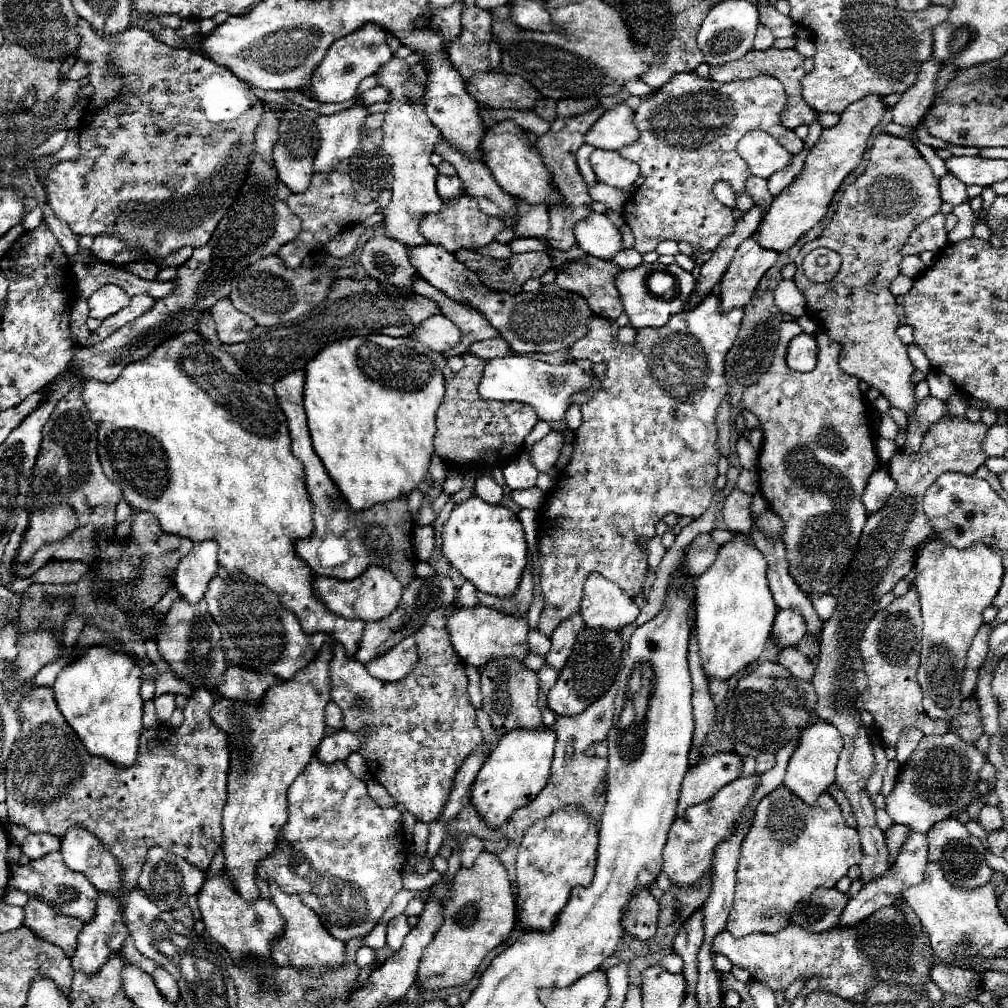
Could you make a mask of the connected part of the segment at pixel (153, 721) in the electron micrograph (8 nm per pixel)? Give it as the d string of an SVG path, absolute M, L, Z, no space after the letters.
M149 700L149 702L145 702L145 708L143 708L143 726L145 726L145 728L153 728L153 726L157 726L157 724L161 724L161 722L159 722L157 716L155 716L153 700Z

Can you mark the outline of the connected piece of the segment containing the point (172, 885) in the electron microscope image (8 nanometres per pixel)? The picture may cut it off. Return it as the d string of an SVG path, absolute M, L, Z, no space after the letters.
M151 848L149 854L147 854L147 862L143 866L143 872L141 872L137 884L147 892L147 896L161 910L173 912L173 910L181 908L181 906L185 906L189 896L193 896L193 894L197 894L201 890L203 882L205 882L205 872L193 868L191 864L187 864L179 856L173 856L171 852L165 852L163 848Z

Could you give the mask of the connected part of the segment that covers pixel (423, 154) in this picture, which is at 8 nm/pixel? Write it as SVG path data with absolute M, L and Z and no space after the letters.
M391 58L377 74L379 84L389 88L391 92L389 110L385 114L385 124L383 124L383 148L393 158L393 174L395 174L395 182L391 188L393 198L385 208L383 230L385 230L385 236L397 242L403 242L405 246L421 246L421 244L427 244L427 240L419 232L421 218L425 218L427 214L441 212L441 198L435 190L435 178L439 172L429 160L441 132L427 118L425 106L421 102L417 104L407 102L403 92L403 82L411 74L413 72L401 58Z

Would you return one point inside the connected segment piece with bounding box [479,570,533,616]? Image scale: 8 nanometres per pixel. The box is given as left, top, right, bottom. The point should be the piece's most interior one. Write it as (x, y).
(518, 605)

